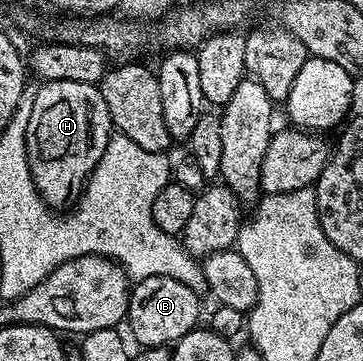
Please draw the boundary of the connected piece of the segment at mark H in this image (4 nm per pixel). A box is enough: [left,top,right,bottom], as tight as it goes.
[27,80,115,210]

